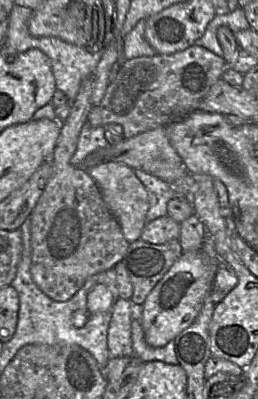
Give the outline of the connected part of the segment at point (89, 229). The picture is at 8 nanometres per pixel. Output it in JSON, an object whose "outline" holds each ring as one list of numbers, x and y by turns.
{"outline":[[92,76,82,82,76,98,72,100,69,116,60,123,60,135,48,160,54,172,29,216,31,275,36,285,57,302,72,298,92,276,114,269,130,245,97,183,86,170,70,164,80,131,94,107,91,94]]}

